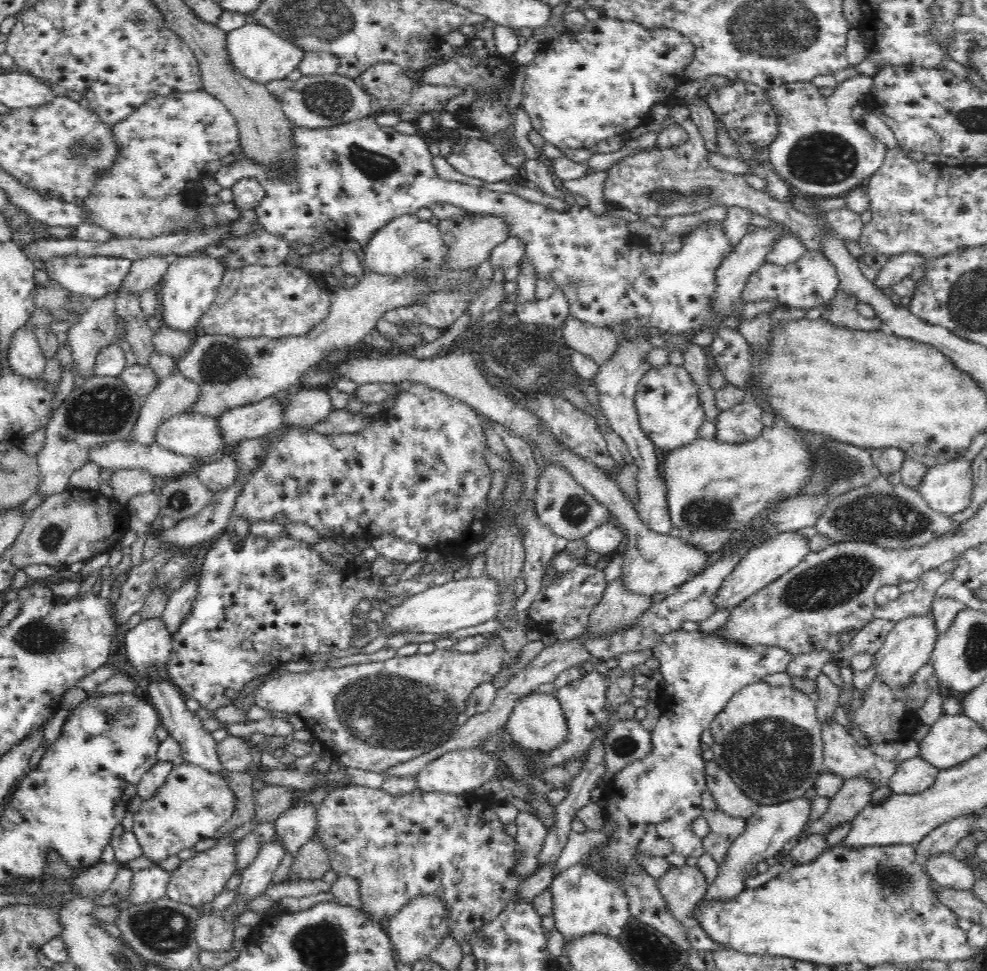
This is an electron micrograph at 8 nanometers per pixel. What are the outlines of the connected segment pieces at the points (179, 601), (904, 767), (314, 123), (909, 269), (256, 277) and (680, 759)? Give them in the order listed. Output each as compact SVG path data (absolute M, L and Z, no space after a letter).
M192 576L188 579L184 586L168 599L164 613L160 621L166 627L166 633L170 635L170 640L176 634L179 626L182 626L182 621L189 615L193 608L193 600L197 594L197 579L198 576Z
M920 755L904 760L891 778L891 790L901 795L919 795L935 783L939 771L920 759Z
M336 73L318 76L303 76L296 81L275 80L267 84L268 93L282 107L283 114L295 128L303 130L324 130L350 124L375 115L374 102L357 79Z
M903 253L900 255L891 255L878 271L878 275L874 281L876 291L892 288L893 284L904 280L914 272L914 268L918 268L924 264L920 256L916 254Z
M294 265L244 267L235 271L225 268L216 298L199 324L208 334L234 338L298 336L312 328L328 312L328 296L330 290L322 289Z
M682 629L660 634L656 644L651 647L652 654L659 660L659 671L662 685L657 694L668 697L668 708L661 715L650 731L651 748L638 760L632 760L620 772L612 776L607 790L603 793L606 806L601 808L601 819L610 824L614 833L605 836L605 840L594 845L590 853L586 853L580 866L584 871L594 871L607 878L608 883L616 887L620 894L628 894L625 888L632 875L649 875L643 865L644 858L662 858L670 854L683 854L685 857L699 857L705 853L703 839L693 829L699 816L703 816L702 792L707 788L705 772L708 762L702 757L702 732L711 728L712 722L728 701L745 686L764 681L764 677L784 672L792 655L778 647L736 647L724 646L709 638L709 634L701 631L686 632Z

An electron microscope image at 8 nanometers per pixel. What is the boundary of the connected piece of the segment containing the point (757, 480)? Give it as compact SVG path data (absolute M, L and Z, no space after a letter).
M780 423L772 428L764 427L762 434L754 440L730 444L722 440L700 437L692 444L669 451L664 460L662 484L665 489L665 503L672 527L685 534L694 532L732 532L743 528L758 512L784 495L796 493L811 470L811 458L788 424Z

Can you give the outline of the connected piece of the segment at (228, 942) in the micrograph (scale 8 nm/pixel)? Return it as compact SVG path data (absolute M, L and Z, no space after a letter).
M220 914L200 915L195 932L197 944L201 950L227 952L233 948L234 928Z

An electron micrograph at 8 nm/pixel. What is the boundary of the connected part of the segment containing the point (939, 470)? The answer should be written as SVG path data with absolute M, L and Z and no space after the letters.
M961 458L926 470L916 493L936 513L952 516L971 506L971 463Z

